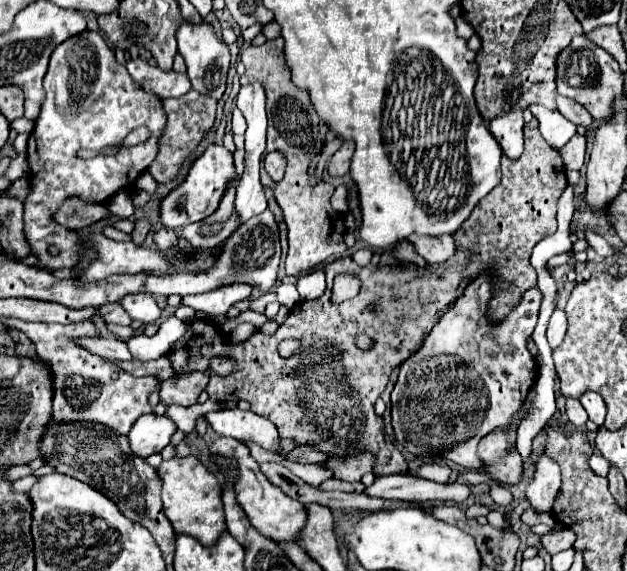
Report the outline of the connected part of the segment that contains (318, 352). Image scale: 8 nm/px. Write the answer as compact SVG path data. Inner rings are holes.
M533 118L531 122L525 124L525 150L517 160L509 160L505 155L501 159L501 184L493 188L479 204L473 208L473 214L461 224L461 228L453 234L453 240L457 244L455 254L445 262L445 264L427 264L425 268L399 268L399 266L359 266L355 264L349 256L335 260L323 268L327 276L327 290L323 296L307 302L299 302L293 306L285 322L277 328L273 336L263 336L261 332L255 332L247 342L241 342L237 346L231 346L225 336L215 328L213 324L205 320L191 320L189 326L201 330L201 334L193 334L193 338L187 342L187 346L177 352L171 350L167 356L173 362L173 368L179 374L195 372L195 370L207 370L211 358L223 356L223 358L237 358L237 364L229 376L219 376L211 374L211 380L207 384L207 394L215 402L229 402L229 400L249 400L251 410L259 416L265 416L271 420L281 438L293 438L297 444L309 444L311 448L317 448L319 452L325 452L327 456L355 456L363 450L369 450L375 454L377 462L373 468L375 476L385 476L385 474L397 474L397 472L407 472L407 462L403 454L397 450L393 440L385 434L385 424L381 416L375 416L373 404L375 400L383 394L389 374L393 368L403 364L417 348L421 348L421 342L425 342L425 336L431 332L431 328L437 324L437 320L449 310L449 306L459 298L459 294L465 290L467 282L477 278L485 268L497 268L501 276L513 280L519 286L535 286L537 284L537 272L531 266L529 258L535 248L535 244L557 232L557 202L561 192L567 186L565 180L565 168L561 162L561 156L555 148L551 148L543 136L539 134L537 120ZM339 272L347 272L353 276L359 276L363 282L361 292L343 304L333 304L331 302L331 286L333 278ZM369 302L377 302L379 310L369 312ZM357 334L369 334L375 338L375 348L369 352L363 352L355 346L355 336ZM285 338L297 338L301 340L303 348L289 360L283 360L277 354L277 346Z

